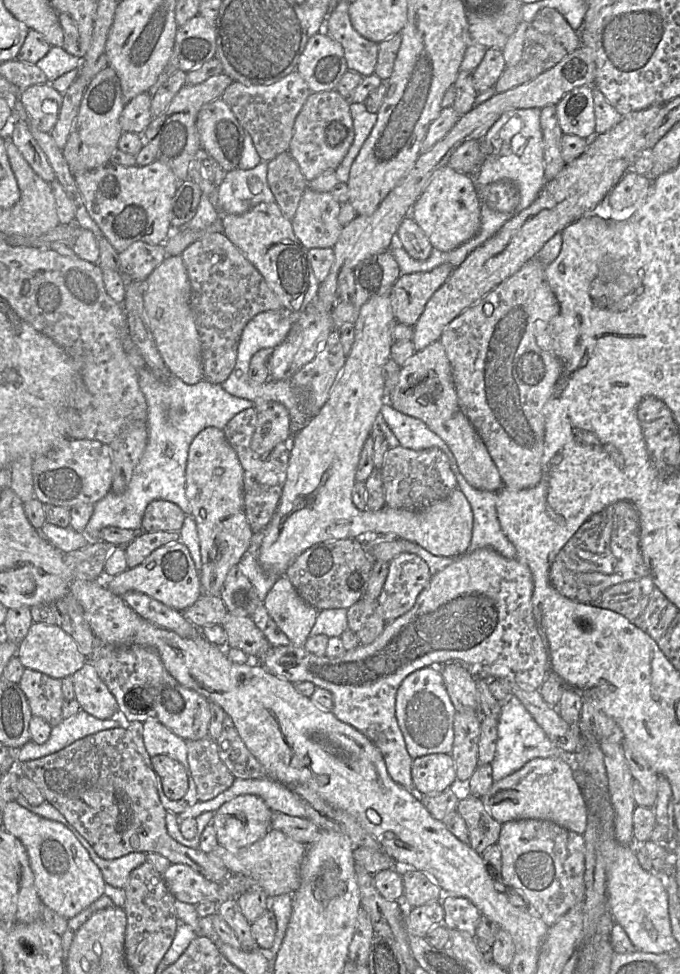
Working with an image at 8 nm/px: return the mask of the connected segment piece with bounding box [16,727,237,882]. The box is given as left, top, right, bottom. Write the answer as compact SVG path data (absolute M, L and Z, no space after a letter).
M123 727L88 735L41 758L22 763L17 763L16 760L16 769L20 775L26 776L38 787L45 801L55 807L103 859L113 860L132 852L154 852L167 858L170 863L190 866L213 882L221 882L226 876L237 874L228 870L212 855L198 848L184 846L168 834L165 822L166 809L159 799L155 775L145 765L129 732Z

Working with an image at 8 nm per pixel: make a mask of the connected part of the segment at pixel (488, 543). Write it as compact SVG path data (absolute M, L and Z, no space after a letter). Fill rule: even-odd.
M461 473L454 475L459 484L457 488L468 500L473 514L472 536L465 553L491 548L507 559L516 558L517 550L502 531L497 517L497 492L476 489Z

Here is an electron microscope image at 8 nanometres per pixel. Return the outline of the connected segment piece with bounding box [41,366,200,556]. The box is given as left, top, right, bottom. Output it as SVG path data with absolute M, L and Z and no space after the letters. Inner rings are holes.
M146 366L139 371L139 385L148 404L147 428L148 441L145 451L137 464L126 491L116 495L112 491L93 505L93 514L83 533L71 527L61 528L46 522L41 529L42 535L58 550L65 554L85 548L91 541L98 540L103 528L116 527L136 532L142 531L142 518L146 507L154 500L166 500L176 504L185 515L191 515L186 496L186 465L188 459L187 437L199 433L200 427L194 427L194 420L187 416L185 407L173 410L176 421L168 422L168 405L171 402L169 387L155 380L155 376Z

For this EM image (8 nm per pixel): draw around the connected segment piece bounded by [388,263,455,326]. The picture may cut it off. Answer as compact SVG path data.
M443 263L429 272L401 275L388 293L396 322L414 326L428 300L454 269L452 265Z

